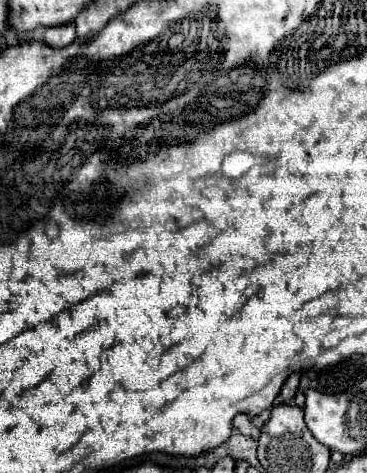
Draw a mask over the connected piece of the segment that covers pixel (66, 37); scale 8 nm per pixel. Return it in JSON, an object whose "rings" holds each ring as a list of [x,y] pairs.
{"rings":[[[74,25],[70,27],[52,27],[44,33],[44,41],[46,45],[54,47],[54,49],[62,49],[62,47],[68,47],[72,41],[74,41]]]}

